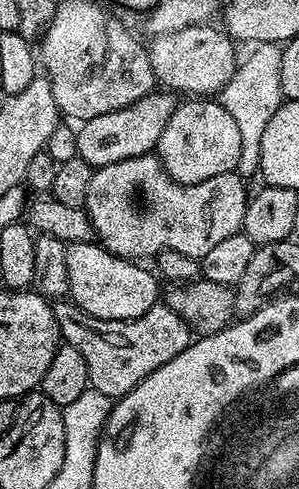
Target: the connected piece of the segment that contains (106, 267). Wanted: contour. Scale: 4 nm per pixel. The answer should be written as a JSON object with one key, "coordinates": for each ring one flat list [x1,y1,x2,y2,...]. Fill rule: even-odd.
{"coordinates":[[97,241,71,242,67,245,67,272,68,272,68,298,75,306,84,312,96,316,100,320,132,320,144,316,148,308,159,305,160,290,158,294,159,279,145,270,145,265,129,258,121,258,108,252]]}

